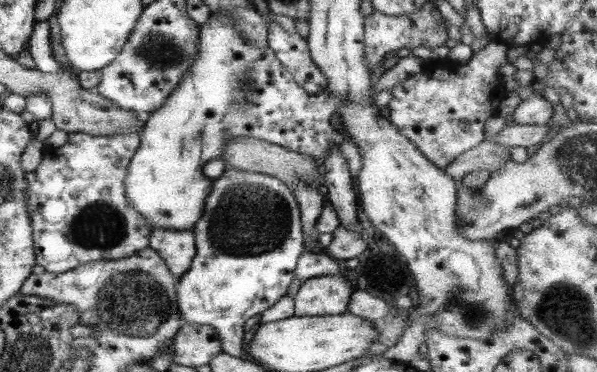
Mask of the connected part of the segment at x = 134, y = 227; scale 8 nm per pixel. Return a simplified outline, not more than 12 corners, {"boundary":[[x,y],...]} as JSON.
{"boundary":[[67,133],[25,172],[35,263],[149,246],[124,185],[137,133]]}

